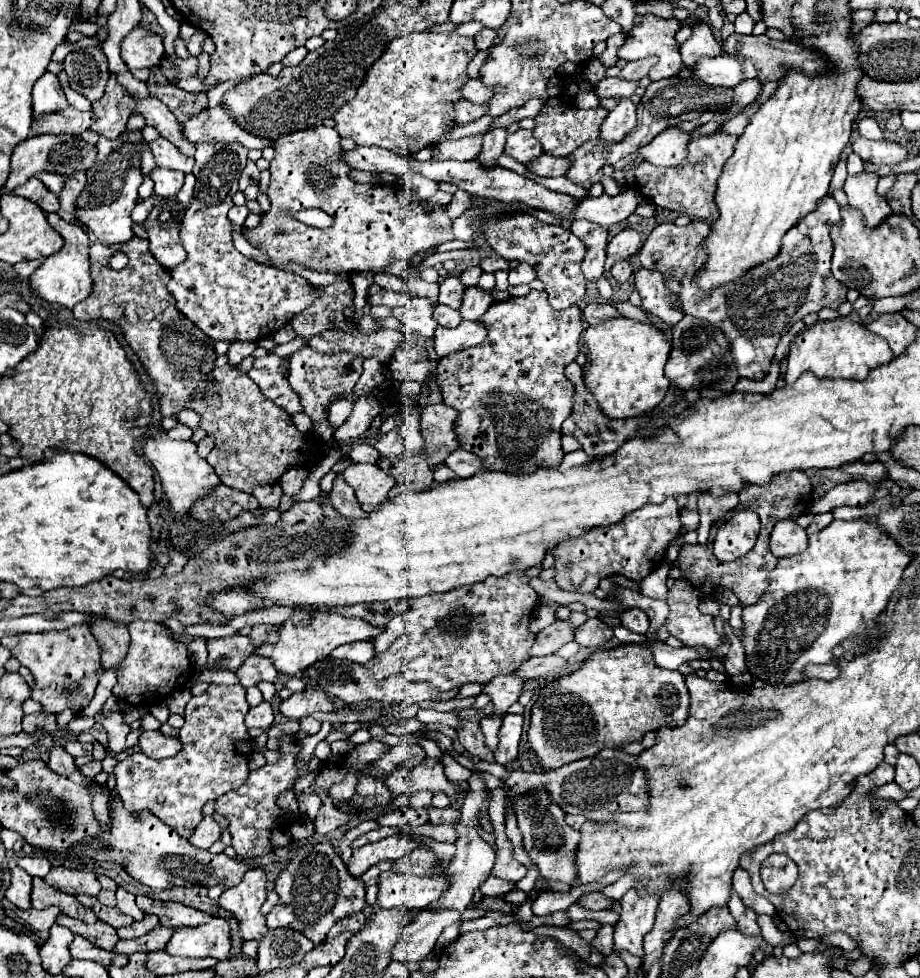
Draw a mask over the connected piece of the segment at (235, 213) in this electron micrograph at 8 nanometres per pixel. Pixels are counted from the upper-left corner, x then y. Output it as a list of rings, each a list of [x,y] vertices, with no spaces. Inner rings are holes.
[[[234,206],[234,208],[228,212],[228,218],[230,218],[230,222],[232,222],[234,226],[242,228],[244,222],[246,222],[246,216],[248,216],[248,214],[250,214],[250,210],[248,210],[246,206]]]

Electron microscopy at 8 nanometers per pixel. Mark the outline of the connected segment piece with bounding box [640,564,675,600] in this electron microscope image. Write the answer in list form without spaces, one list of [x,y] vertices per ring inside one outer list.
[[[662,564],[660,568],[656,568],[650,576],[646,576],[646,578],[640,582],[640,592],[642,592],[644,596],[656,598],[656,600],[666,600],[666,592],[668,592],[666,578],[668,578],[668,572],[670,572],[674,566],[674,564]]]

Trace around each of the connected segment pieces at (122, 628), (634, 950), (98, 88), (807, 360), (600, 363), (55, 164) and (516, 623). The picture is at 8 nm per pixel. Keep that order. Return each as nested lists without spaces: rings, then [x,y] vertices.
[[[96,618],[90,622],[92,634],[96,636],[98,644],[102,648],[102,666],[118,670],[118,664],[124,660],[128,646],[130,646],[130,634],[126,624],[118,624],[108,618]]]
[[[628,890],[620,904],[620,920],[614,924],[614,954],[620,956],[626,950],[634,956],[644,956],[642,938],[652,930],[658,898],[656,894]]]
[[[98,46],[80,48],[68,54],[64,60],[64,70],[68,74],[70,88],[86,96],[90,102],[96,102],[104,96],[104,86],[110,72],[108,60]]]
[[[836,318],[830,322],[816,322],[814,326],[802,330],[796,336],[796,340],[790,344],[784,382],[794,384],[802,372],[812,372],[816,378],[864,380],[870,370],[874,370],[880,364],[886,364],[892,358],[894,354],[888,342],[868,332],[860,322],[842,320],[842,318]]]
[[[618,316],[612,320],[598,322],[596,326],[590,326],[582,332],[582,344],[586,346],[586,366],[584,370],[584,382],[592,390],[594,398],[598,400],[600,408],[604,410],[606,416],[610,418],[632,418],[632,416],[642,416],[650,412],[654,406],[662,402],[666,396],[670,382],[664,376],[664,364],[670,354],[670,342],[662,330],[658,330],[654,324],[632,320],[626,316]]]
[[[40,134],[40,136],[32,136],[26,142],[18,144],[14,148],[12,154],[12,170],[8,176],[8,182],[4,186],[6,192],[12,192],[16,186],[24,184],[28,178],[40,174],[40,172],[52,172],[52,174],[60,174],[60,176],[72,176],[76,172],[88,172],[94,166],[96,160],[96,146],[82,140],[80,136],[54,136],[54,134]]]
[[[508,572],[508,576],[488,576],[472,588],[456,588],[456,592],[428,594],[416,600],[406,600],[408,610],[402,614],[406,632],[402,638],[390,644],[390,650],[384,652],[374,664],[366,664],[376,680],[382,680],[388,674],[404,674],[406,680],[428,680],[438,690],[460,688],[468,682],[488,682],[498,674],[516,672],[528,658],[530,646],[536,642],[536,634],[530,634],[530,614],[538,604],[538,594],[530,588],[526,572]]]

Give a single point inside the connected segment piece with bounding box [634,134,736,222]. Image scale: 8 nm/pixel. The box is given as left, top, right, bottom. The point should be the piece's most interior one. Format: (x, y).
(689, 189)

